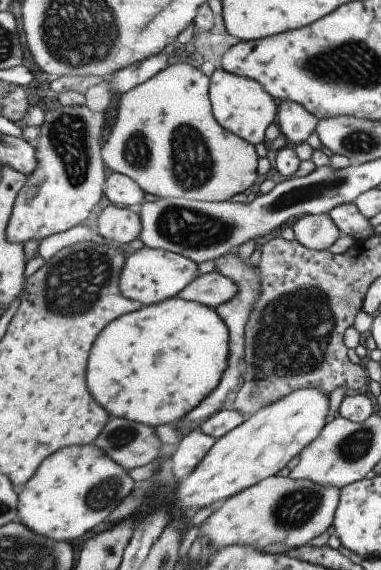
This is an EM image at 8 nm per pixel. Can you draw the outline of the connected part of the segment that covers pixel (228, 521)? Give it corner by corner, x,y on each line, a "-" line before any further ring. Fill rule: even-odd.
270,476
223,500
198,526
198,535
202,535
202,542
215,552
237,545
252,546
255,550
278,544
299,548
332,526
338,493
335,487
323,488
308,480

